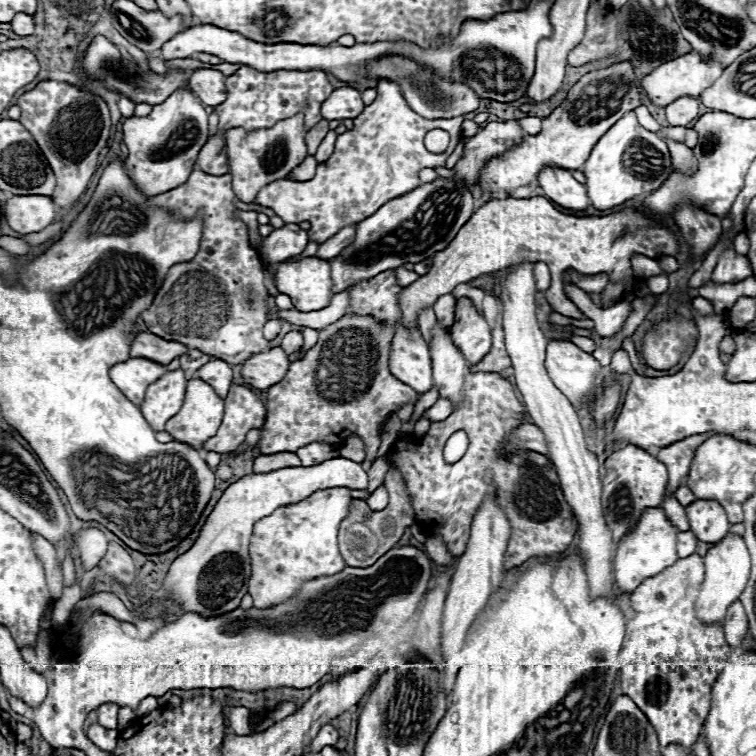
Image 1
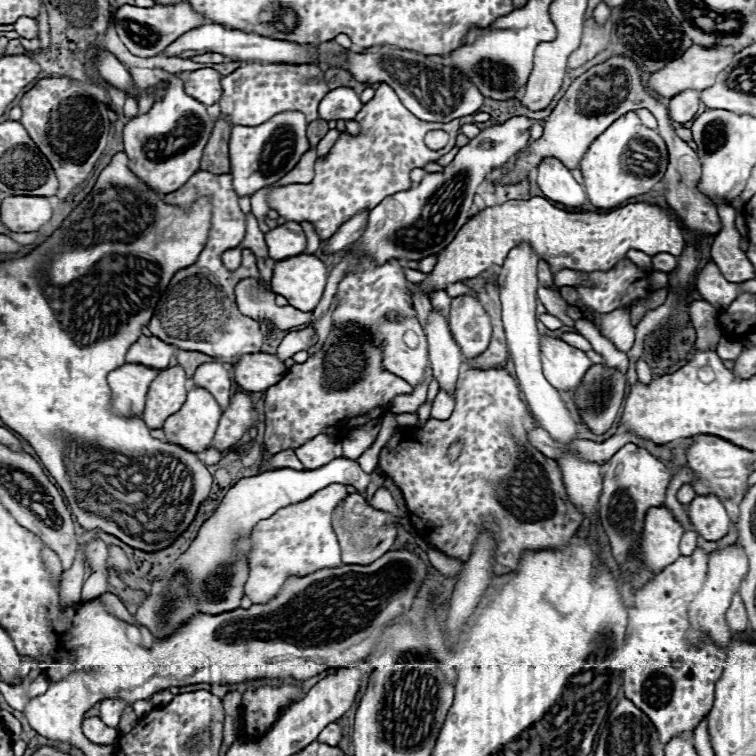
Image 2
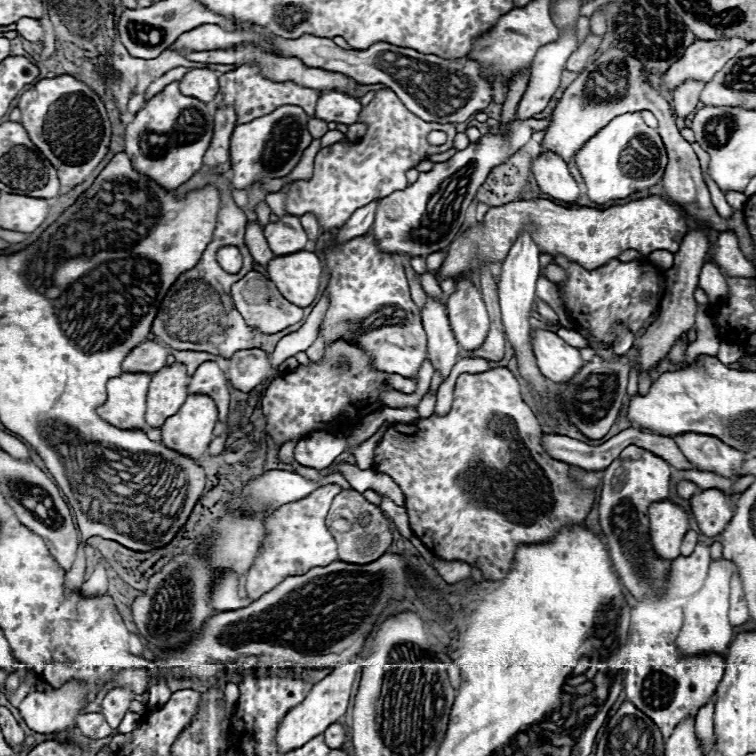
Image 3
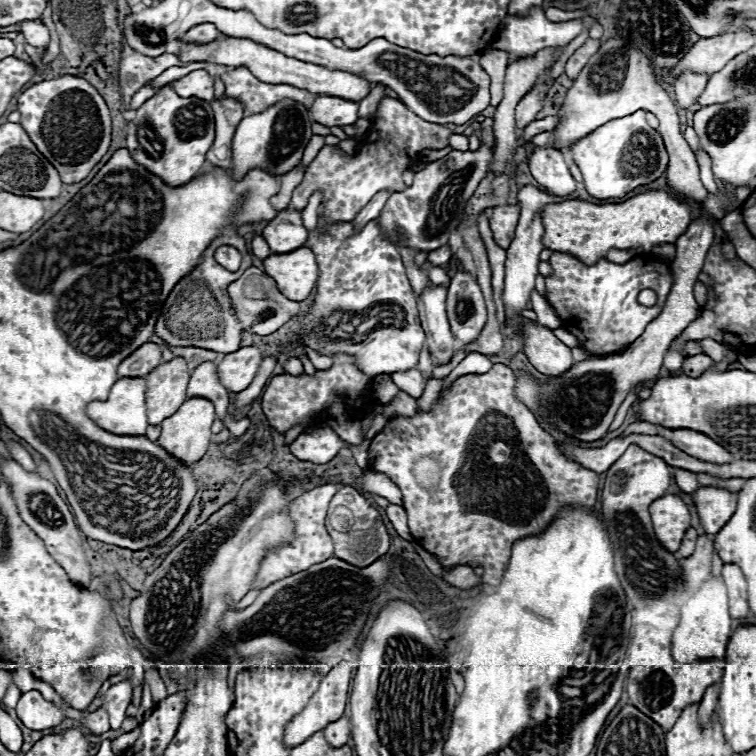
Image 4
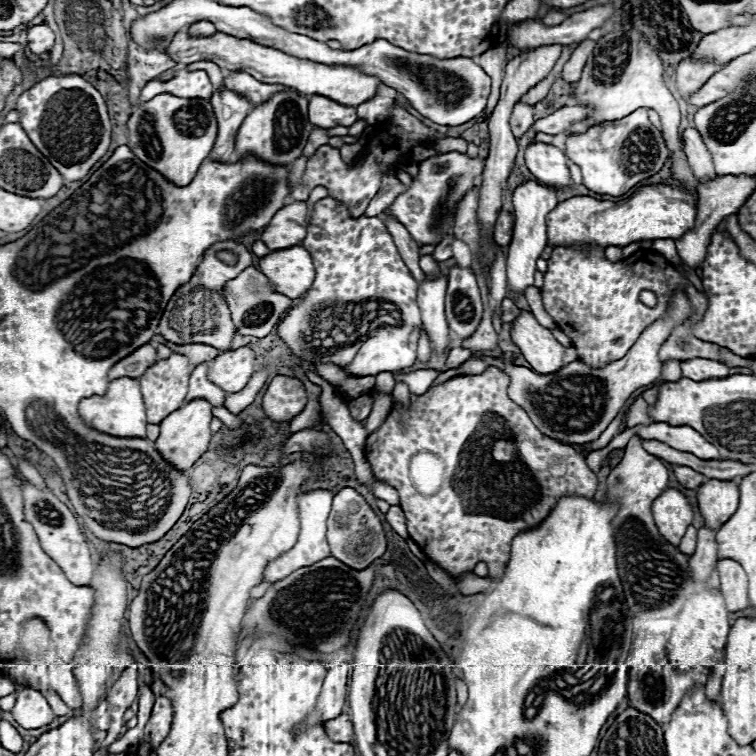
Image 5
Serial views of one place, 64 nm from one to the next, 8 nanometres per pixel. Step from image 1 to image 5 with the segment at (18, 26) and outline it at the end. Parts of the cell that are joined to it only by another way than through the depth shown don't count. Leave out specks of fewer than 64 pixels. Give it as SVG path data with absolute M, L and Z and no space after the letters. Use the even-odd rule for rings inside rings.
M46 24L30 26L26 32L28 32L26 34L28 36L28 46L34 54L46 54L54 46L54 32Z

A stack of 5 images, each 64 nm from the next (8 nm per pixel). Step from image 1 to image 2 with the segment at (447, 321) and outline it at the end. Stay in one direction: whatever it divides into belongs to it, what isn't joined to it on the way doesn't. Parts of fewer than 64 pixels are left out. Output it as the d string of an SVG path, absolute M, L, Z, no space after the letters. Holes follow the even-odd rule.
M438 290L438 292L432 292L432 294L430 294L430 302L432 302L432 306L434 306L436 310L440 310L440 314L442 314L444 318L448 318L448 314L450 314L450 304L452 304L452 298L450 298L446 292L442 292L442 290Z

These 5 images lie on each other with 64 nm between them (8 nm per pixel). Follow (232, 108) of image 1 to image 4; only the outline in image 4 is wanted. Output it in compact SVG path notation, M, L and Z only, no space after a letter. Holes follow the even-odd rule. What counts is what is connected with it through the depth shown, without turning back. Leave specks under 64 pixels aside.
M238 66L220 76L226 86L226 96L236 98L244 106L244 116L258 114L260 110L268 110L280 102L280 98L292 98L292 102L304 102L308 110L316 100L316 94L308 90L300 90L290 84L266 84L260 82L248 68Z

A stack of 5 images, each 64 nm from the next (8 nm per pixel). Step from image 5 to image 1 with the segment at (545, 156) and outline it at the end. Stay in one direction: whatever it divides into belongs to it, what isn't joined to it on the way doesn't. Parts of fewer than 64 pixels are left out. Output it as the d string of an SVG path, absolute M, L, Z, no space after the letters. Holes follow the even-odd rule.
M544 168L538 176L538 182L546 196L570 210L586 210L590 206L584 184L576 182L570 170L564 168Z

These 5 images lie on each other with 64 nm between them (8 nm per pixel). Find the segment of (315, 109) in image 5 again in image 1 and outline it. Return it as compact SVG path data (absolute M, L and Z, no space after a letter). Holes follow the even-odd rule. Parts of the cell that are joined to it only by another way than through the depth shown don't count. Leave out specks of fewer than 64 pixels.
M338 88L322 102L322 116L330 120L346 120L358 118L364 112L364 102L360 92L354 88Z

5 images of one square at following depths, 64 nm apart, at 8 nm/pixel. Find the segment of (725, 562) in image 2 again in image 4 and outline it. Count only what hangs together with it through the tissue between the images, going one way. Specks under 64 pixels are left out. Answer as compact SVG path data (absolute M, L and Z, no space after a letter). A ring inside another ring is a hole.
M710 576L700 590L694 592L682 606L682 618L672 636L672 658L678 664L724 658L726 644L730 640L732 620L728 616L728 592L722 576Z

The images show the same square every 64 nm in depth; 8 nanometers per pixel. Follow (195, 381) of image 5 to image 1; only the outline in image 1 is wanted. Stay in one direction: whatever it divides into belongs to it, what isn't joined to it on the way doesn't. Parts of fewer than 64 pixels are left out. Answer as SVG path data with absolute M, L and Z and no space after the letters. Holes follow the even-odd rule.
M212 358L208 364L204 364L196 372L196 376L206 380L224 398L228 394L230 384L232 384L232 366L220 358Z

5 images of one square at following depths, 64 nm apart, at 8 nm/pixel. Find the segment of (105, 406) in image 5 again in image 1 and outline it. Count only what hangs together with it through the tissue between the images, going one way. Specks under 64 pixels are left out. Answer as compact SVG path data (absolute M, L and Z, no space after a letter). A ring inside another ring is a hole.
M128 358L126 362L118 362L110 368L110 378L128 400L140 404L144 400L146 386L156 382L156 378L166 372L166 366L160 366L158 362L148 362L148 358Z

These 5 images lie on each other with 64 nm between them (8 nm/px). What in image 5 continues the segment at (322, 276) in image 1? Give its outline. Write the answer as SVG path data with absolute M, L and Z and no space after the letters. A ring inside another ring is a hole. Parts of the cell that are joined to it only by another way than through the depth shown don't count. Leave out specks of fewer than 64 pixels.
M302 246L292 250L274 250L260 258L260 270L270 278L274 292L280 292L292 300L302 298L316 276L312 256Z

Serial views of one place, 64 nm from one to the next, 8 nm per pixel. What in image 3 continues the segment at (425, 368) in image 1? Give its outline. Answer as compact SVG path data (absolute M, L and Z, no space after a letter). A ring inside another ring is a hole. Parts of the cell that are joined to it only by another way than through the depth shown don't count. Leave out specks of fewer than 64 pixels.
M370 234L344 244L330 244L326 250L330 270L328 294L330 306L320 326L326 344L334 340L354 342L374 356L374 368L404 378L416 378L426 360L426 332L420 322L420 310L410 298L408 280L400 254L384 254L376 248Z

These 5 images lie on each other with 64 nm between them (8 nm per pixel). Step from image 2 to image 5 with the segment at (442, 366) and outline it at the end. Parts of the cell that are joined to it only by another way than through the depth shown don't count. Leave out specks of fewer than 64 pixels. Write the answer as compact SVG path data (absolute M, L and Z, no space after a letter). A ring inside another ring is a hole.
M446 276L426 280L418 286L418 308L422 314L422 326L430 338L430 344L436 354L446 354L450 346L450 330L444 316L444 294L446 294Z

